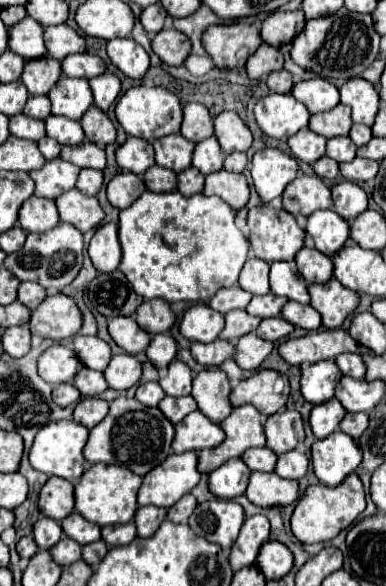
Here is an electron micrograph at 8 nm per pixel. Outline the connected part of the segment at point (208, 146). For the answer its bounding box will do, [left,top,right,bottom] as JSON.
[192,138,224,176]

